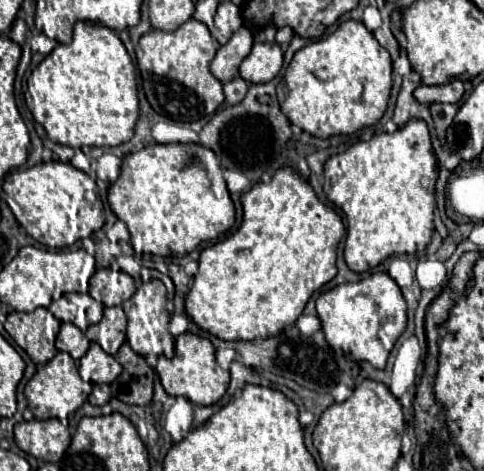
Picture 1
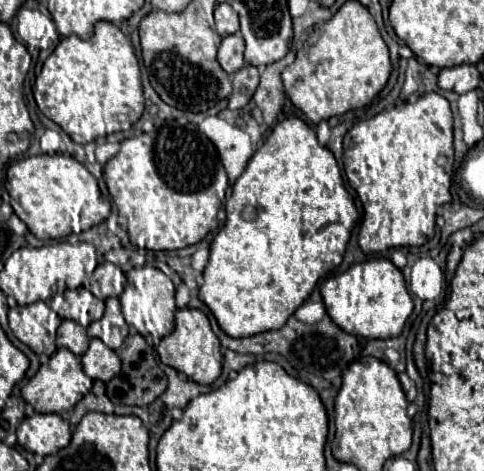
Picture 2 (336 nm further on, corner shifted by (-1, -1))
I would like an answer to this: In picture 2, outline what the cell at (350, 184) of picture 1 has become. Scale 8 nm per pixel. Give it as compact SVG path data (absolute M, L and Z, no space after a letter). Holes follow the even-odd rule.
M427 93L427 95L419 97L415 103L407 103L401 109L385 109L379 115L357 123L345 135L345 141L343 141L343 169L345 169L349 185L355 189L355 193L363 205L363 223L359 229L359 247L363 253L379 253L379 251L387 251L391 247L419 247L419 245L427 243L435 235L437 207L451 201L449 187L451 187L451 175L453 175L453 117L451 117L449 101L445 97L441 97L439 93Z

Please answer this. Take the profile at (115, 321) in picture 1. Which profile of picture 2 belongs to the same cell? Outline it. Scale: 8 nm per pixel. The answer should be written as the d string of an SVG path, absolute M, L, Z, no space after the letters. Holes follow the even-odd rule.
M109 297L105 301L105 315L99 321L93 321L89 327L89 337L91 339L101 339L109 349L119 349L123 339L129 335L129 327L123 319L121 307L119 307L119 299L117 297Z

